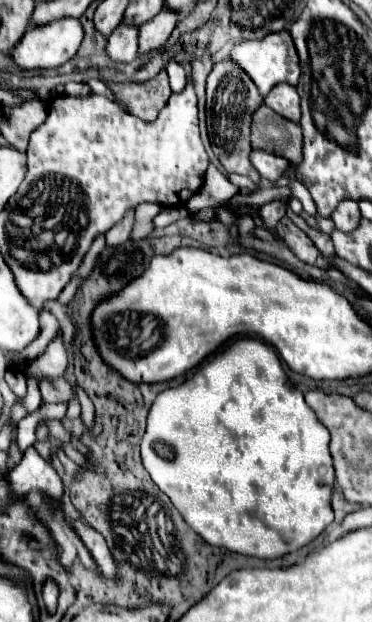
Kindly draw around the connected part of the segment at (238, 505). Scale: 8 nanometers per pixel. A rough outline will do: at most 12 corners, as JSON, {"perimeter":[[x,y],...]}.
{"perimeter":[[268,344],[160,392],[142,464],[210,546],[332,520],[330,434]]}

